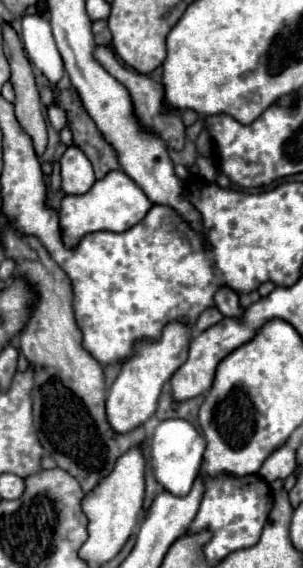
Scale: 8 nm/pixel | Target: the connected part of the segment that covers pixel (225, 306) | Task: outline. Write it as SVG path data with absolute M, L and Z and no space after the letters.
M228 286L218 288L218 292L214 294L214 304L224 316L240 316L242 314L242 308L238 306L238 294Z

